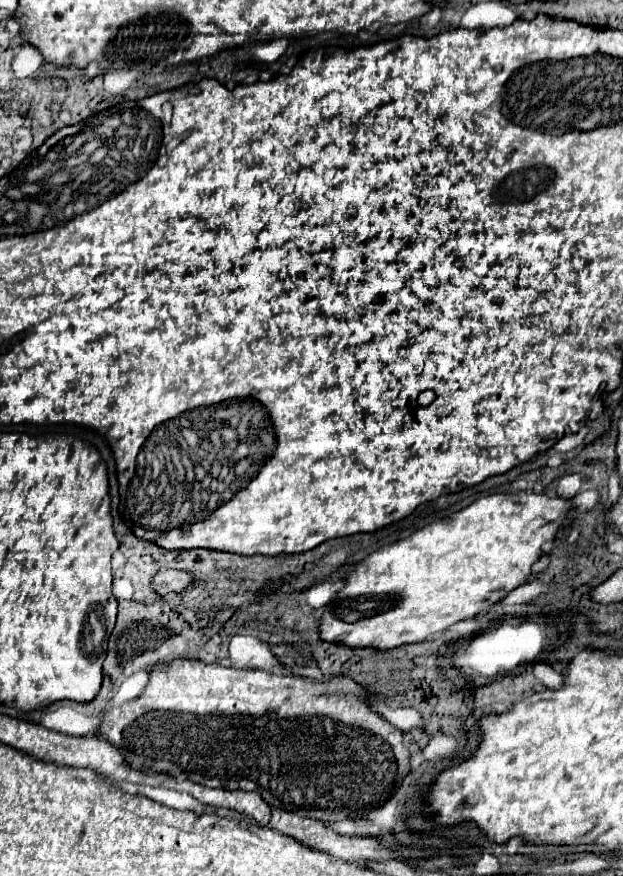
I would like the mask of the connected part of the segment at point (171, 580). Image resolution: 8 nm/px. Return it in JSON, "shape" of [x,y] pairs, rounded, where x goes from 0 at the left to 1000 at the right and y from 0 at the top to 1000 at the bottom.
{"shape":[[[263,651],[247,658],[247,674],[254,678],[273,678],[273,676],[292,676],[311,664],[305,653],[295,651]]]}

